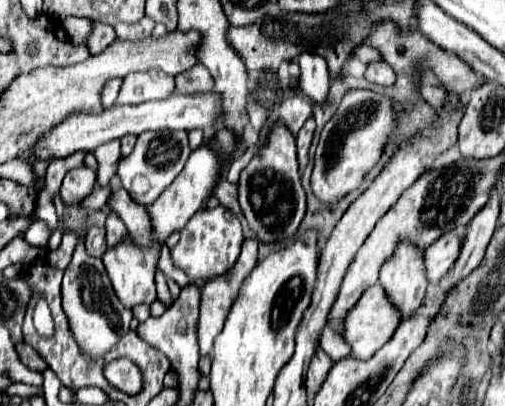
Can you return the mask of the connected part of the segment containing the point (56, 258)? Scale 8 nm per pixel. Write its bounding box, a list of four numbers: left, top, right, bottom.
[48,233,76,269]

